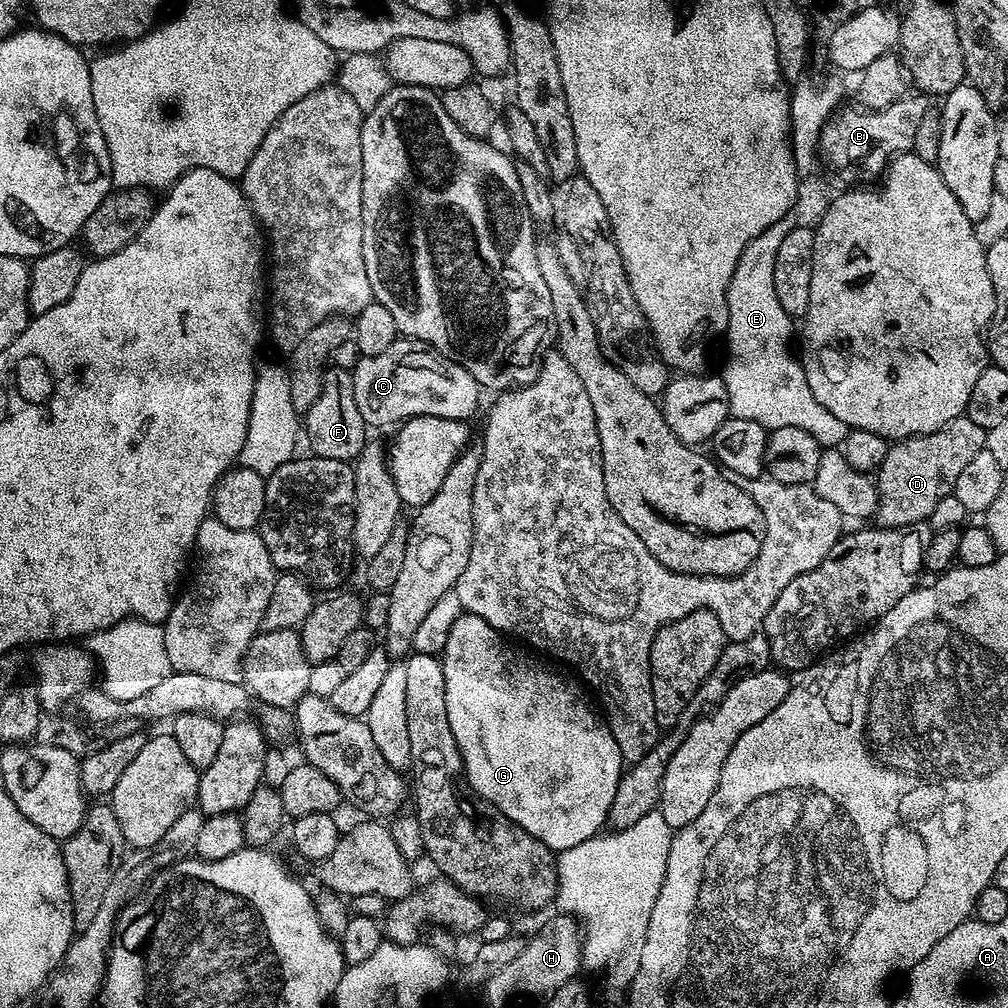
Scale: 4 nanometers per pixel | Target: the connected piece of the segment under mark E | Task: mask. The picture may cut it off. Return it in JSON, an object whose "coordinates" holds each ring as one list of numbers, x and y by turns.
{"coordinates":[[788,218,774,222,774,226,766,226,766,230,762,230,762,234,758,234,758,238,754,238,745,246,738,258,738,266,734,266,734,274,730,278,730,286,726,294,726,306,728,307,728,327,726,329,726,336,728,335,728,353,724,356,724,372,722,371,722,379,726,386,726,394,728,395,728,411,732,416,746,418,750,422,758,422,761,426,769,430,786,426,794,426,801,430,806,430,807,434,812,434,820,443,822,449,836,450,843,445,846,434,850,431,849,426,846,422,842,422,842,418,834,418,834,414,830,414,830,410,826,410,826,406,822,406,822,402,818,402,818,398,814,398,814,394,810,390,810,382,806,382,804,367,800,365,799,359,794,355,794,344,792,348,793,317,788,316,786,310,782,310,781,304,778,303,778,294,774,290,774,261,777,260,778,250,782,247,782,238,786,238,786,234,790,234,792,227,794,227,793,221]]}

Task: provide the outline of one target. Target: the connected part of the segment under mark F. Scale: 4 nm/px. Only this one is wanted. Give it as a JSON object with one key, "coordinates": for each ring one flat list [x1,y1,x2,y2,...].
{"coordinates":[[325,367,324,381,321,393,310,406,308,412,302,416,302,432,308,436,308,444,315,455,322,458,334,458,335,460,355,461,356,455,364,449,366,437,366,425,362,414,358,414,358,402,354,402,354,386,352,374,347,367]]}

